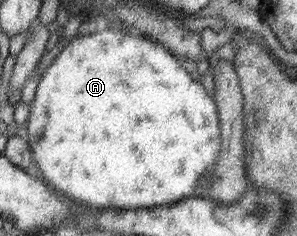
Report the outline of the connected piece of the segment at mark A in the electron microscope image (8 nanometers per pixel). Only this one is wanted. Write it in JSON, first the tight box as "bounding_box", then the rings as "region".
{"bounding_box":[25,30,221,211],"region":[[[117,30],[80,34],[64,47],[51,65],[43,71],[41,77],[34,79],[32,84],[36,87],[36,93],[30,103],[28,134],[25,138],[33,152],[33,161],[36,161],[42,174],[41,179],[44,179],[48,186],[76,201],[81,199],[94,207],[120,211],[170,207],[194,197],[198,181],[213,167],[221,152],[221,119],[217,102],[212,99],[212,95],[206,93],[206,89],[196,79],[188,75],[188,71],[180,65],[174,54],[152,37]]]}

